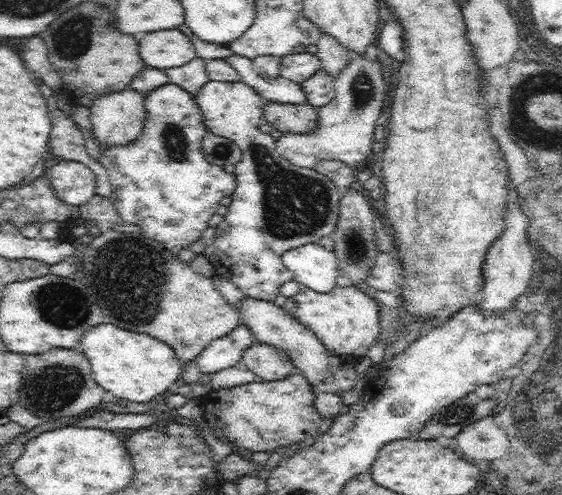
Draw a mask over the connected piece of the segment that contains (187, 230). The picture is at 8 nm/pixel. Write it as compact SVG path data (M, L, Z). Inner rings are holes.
M169 82L149 91L144 97L144 104L146 116L141 135L128 145L102 148L100 162L111 180L113 195L109 201L121 216L121 224L139 225L147 238L161 241L165 248L177 255L201 237L208 227L207 222L217 213L219 201L235 191L235 176L225 172L221 165L213 165L203 157L201 140L208 131L193 95Z

